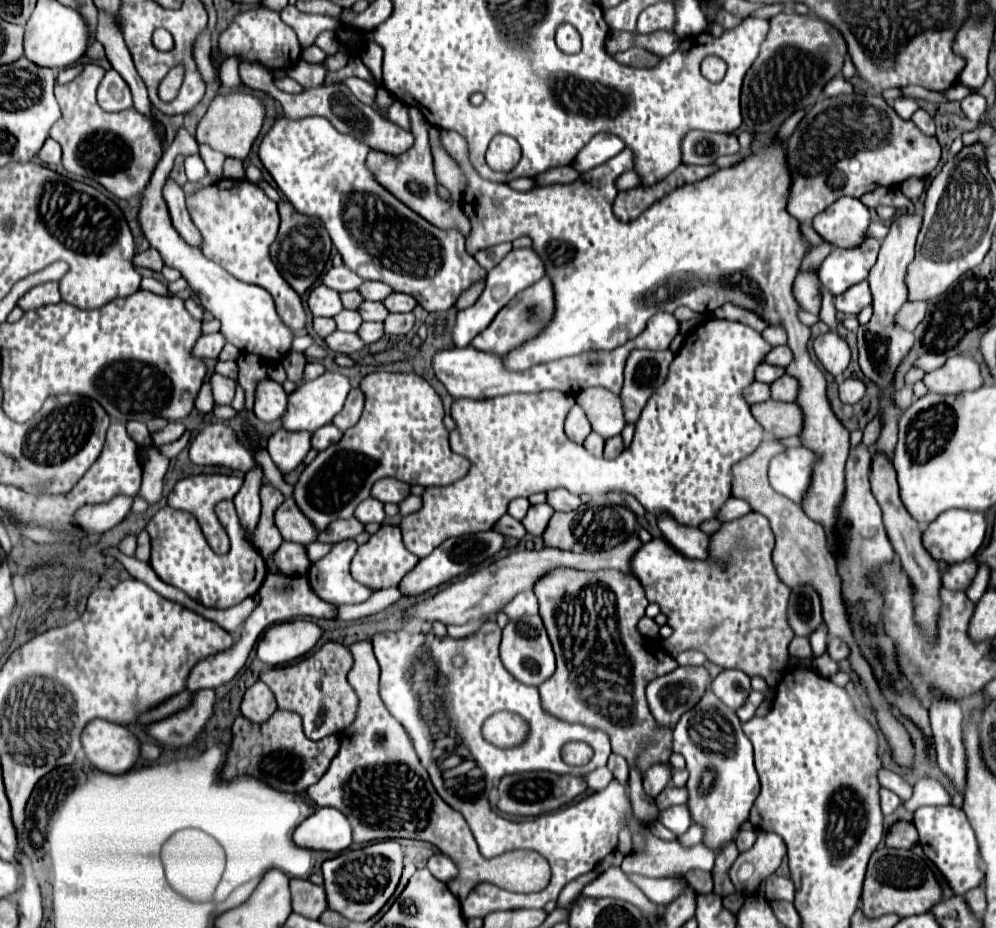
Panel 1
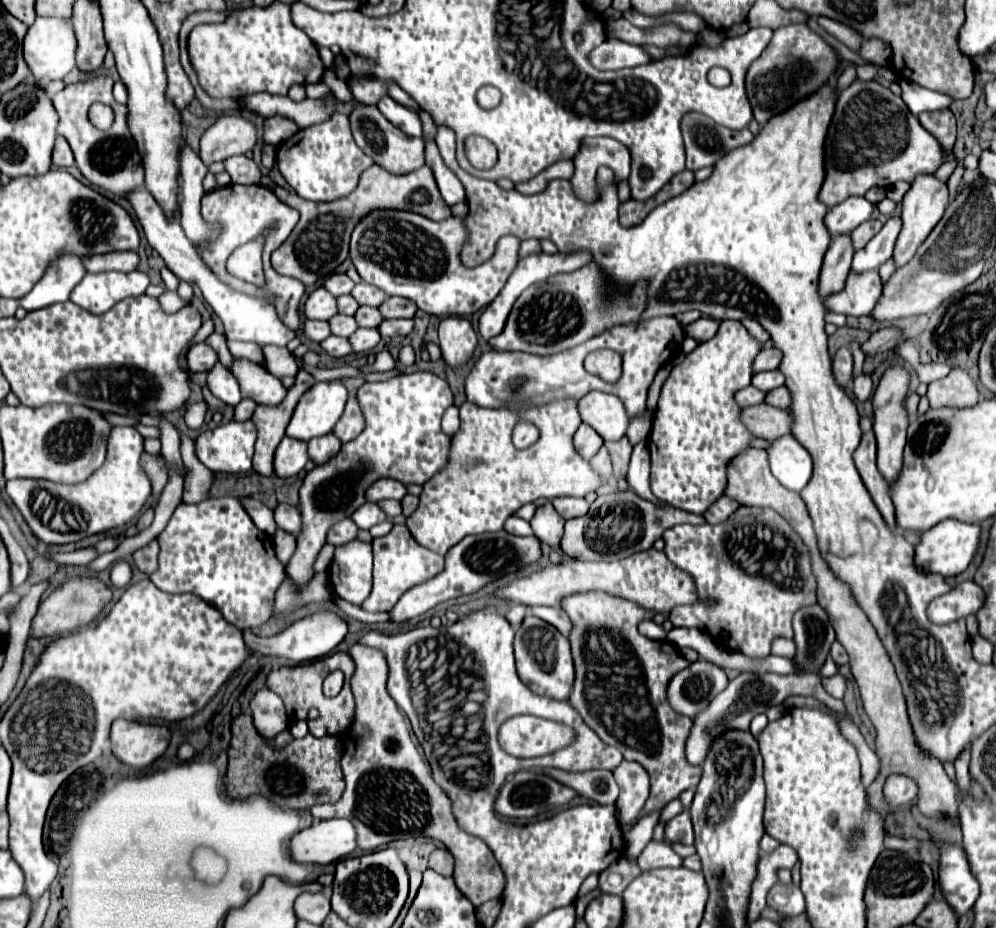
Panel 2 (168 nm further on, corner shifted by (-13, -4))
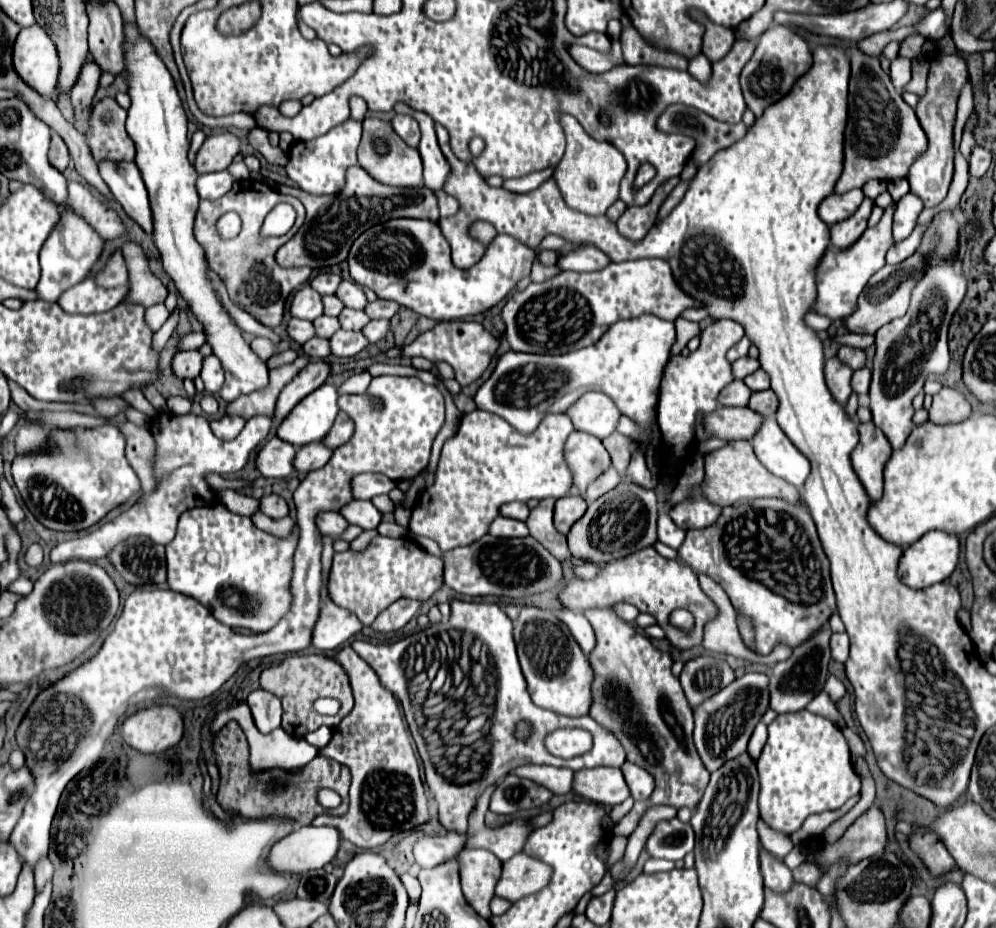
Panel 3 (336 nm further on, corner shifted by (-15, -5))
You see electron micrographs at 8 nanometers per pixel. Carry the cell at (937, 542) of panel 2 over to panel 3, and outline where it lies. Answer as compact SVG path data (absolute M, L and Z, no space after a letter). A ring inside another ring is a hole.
M928 531L920 541L906 547L904 555L900 557L898 575L900 579L914 589L924 589L934 583L942 583L952 575L952 571L958 567L960 559L960 539L956 533L944 533L944 531Z

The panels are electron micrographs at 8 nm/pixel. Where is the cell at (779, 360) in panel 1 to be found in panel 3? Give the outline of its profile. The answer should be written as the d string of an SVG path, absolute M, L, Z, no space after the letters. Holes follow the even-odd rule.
M742 357L742 359L738 359L738 361L732 363L732 369L734 369L734 377L736 379L744 379L744 377L748 377L754 371L760 369L760 361L752 359L752 357Z

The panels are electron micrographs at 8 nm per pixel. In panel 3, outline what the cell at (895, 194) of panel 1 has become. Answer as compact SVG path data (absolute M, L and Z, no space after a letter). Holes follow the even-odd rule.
M896 179L896 181L888 183L888 193L892 195L894 201L900 201L908 191L910 189L908 189L908 181L906 179Z

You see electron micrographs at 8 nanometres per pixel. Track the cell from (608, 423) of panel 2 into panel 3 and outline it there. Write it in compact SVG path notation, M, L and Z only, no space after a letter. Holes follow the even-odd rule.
M598 391L584 393L566 413L578 431L590 433L598 439L606 439L608 435L612 435L622 417L612 399Z

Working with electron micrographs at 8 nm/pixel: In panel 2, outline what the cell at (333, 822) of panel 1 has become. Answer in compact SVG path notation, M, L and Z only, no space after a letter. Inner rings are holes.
M314 820L312 826L290 838L290 858L300 864L330 864L356 848L356 830L350 820Z

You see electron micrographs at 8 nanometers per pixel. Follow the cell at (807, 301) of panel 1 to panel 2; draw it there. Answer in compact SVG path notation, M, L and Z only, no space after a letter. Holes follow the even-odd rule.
M838 234L832 238L832 244L824 256L822 272L820 272L820 294L828 296L832 292L840 292L844 288L846 276L850 272L854 248L850 234Z

